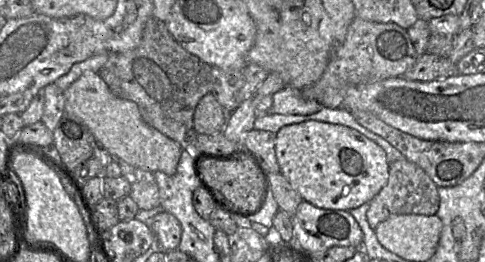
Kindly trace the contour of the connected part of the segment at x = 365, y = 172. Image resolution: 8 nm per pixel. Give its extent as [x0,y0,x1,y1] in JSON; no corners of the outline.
[275,121,389,211]

